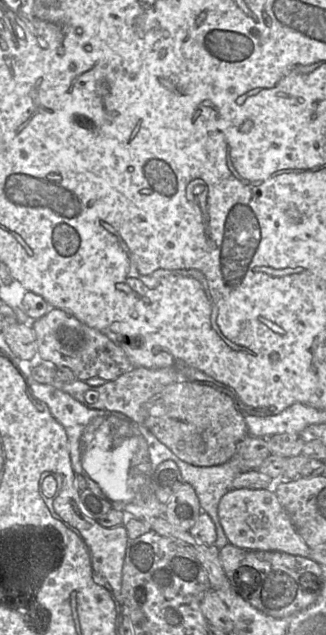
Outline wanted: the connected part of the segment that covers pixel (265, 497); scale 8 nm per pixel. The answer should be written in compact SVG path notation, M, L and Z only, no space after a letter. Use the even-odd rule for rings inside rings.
M230 489L219 502L218 517L228 542L235 547L301 557L310 555L310 548L296 531L276 494L268 489Z

